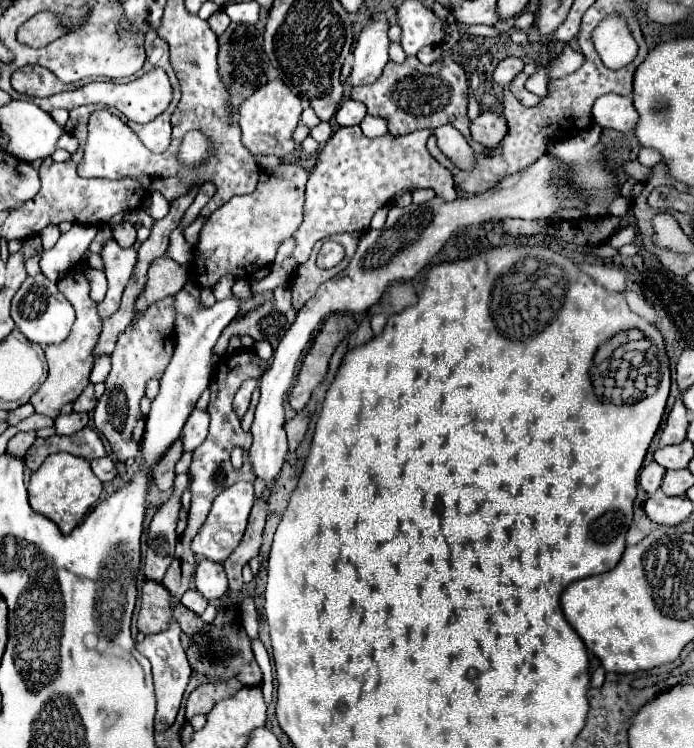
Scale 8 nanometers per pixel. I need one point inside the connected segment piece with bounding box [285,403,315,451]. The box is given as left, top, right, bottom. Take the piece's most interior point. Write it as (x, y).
(296, 429)

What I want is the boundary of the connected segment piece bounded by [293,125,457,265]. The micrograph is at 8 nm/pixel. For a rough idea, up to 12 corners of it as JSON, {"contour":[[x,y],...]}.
{"contour":[[341,127],[307,181],[297,263],[367,229],[397,191],[457,197],[431,129],[369,139]]}

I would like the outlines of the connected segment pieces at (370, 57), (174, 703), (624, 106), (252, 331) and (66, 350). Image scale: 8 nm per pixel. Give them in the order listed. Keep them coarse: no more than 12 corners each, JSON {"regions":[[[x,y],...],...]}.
{"regions":[[[379,11],[355,45],[351,85],[373,83],[389,61],[389,13]],[[179,623],[145,635],[137,651],[151,661],[155,731],[173,725],[191,667]],[[601,95],[593,119],[601,127],[631,131],[637,111],[631,97]],[[289,287],[233,319],[215,345],[225,355],[229,337],[249,335],[277,347],[295,321]],[[75,265],[57,283],[77,311],[69,337],[45,347],[49,377],[29,401],[57,417],[89,385],[101,335],[89,281]]]}

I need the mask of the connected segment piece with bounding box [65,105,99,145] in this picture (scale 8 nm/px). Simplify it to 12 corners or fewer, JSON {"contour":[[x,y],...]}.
{"contour":[[97,105],[71,109],[65,129],[81,145],[87,139],[87,121]]}

